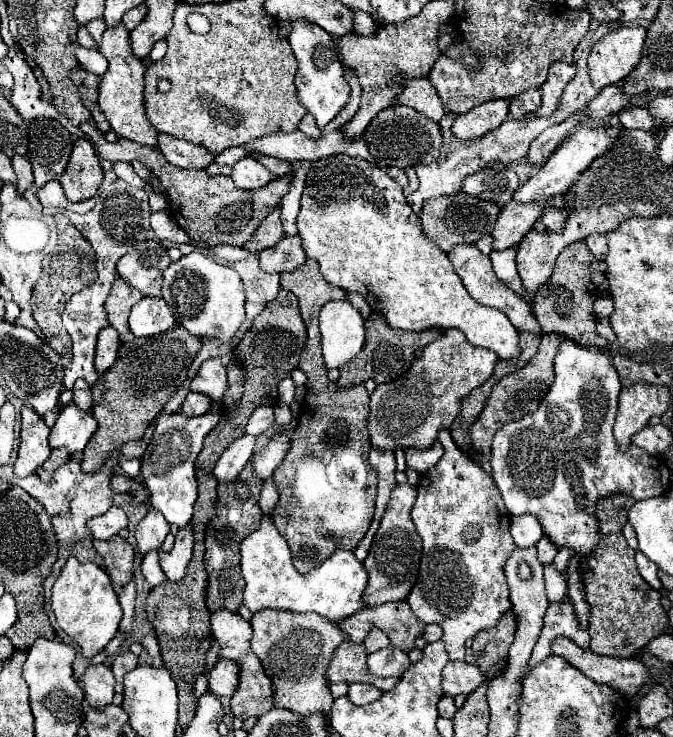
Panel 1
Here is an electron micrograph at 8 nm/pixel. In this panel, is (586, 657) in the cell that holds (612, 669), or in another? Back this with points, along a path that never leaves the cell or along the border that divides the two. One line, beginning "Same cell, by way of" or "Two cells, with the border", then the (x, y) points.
Same cell, by way of (599, 667)

